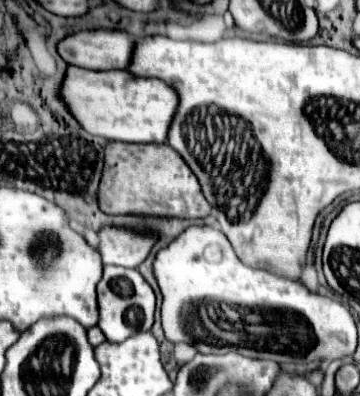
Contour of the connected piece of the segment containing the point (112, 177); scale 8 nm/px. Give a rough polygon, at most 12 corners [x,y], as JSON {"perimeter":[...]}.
{"perimeter":[[108,143],[108,215],[204,219],[196,175],[168,143]]}

